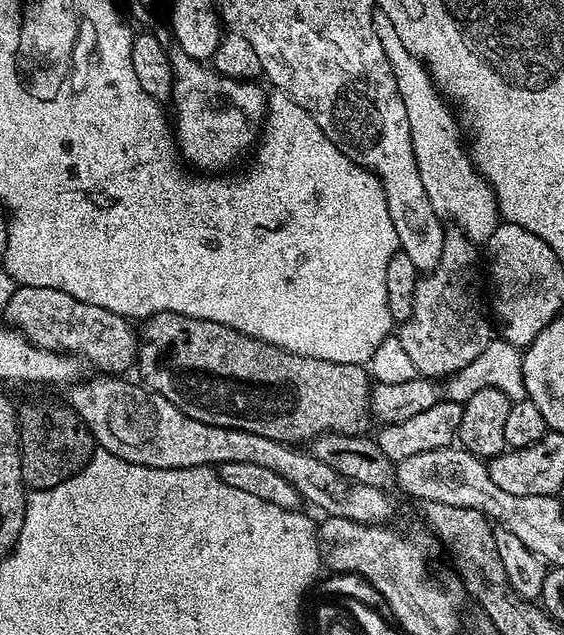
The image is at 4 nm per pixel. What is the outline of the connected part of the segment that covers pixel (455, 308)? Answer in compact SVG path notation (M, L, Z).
M452 231L444 235L441 262L437 262L431 272L420 275L417 294L413 294L413 314L397 329L401 346L409 354L418 375L428 378L448 378L461 371L493 338L492 321L475 289L475 279L481 276L480 249L461 231Z

